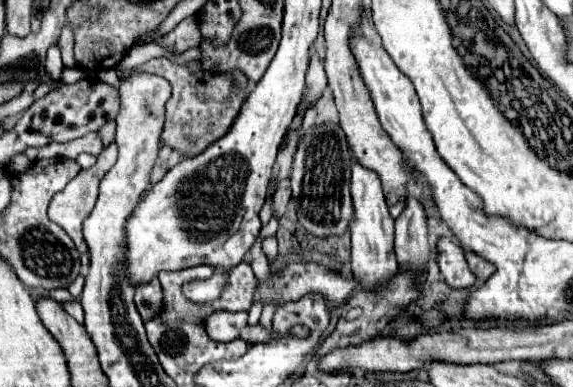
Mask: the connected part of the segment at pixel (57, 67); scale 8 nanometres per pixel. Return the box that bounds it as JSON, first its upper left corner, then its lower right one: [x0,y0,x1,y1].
[45,45,65,81]

